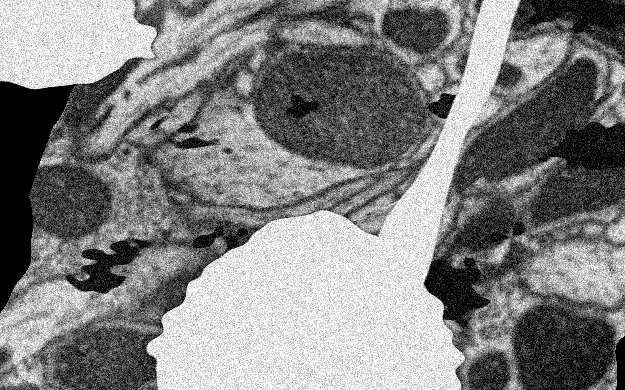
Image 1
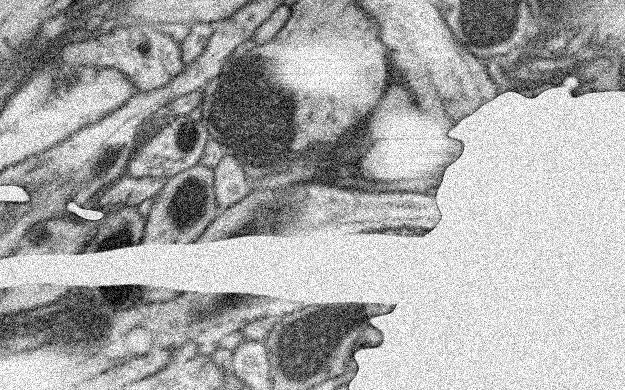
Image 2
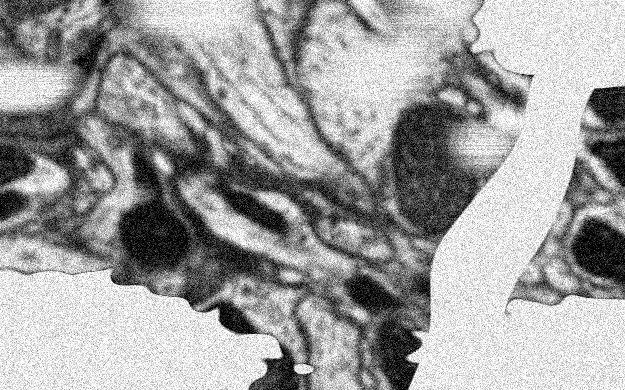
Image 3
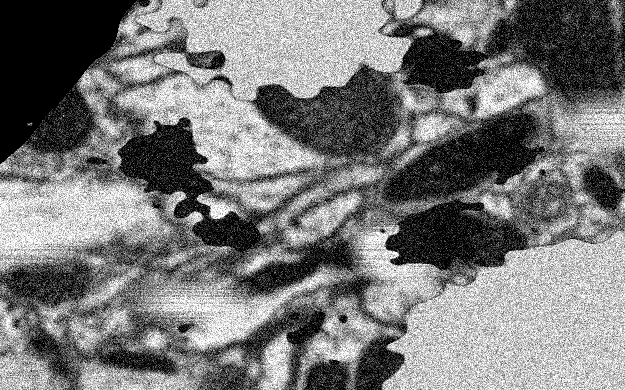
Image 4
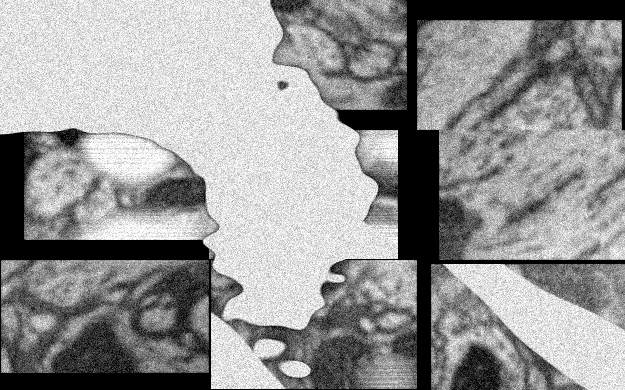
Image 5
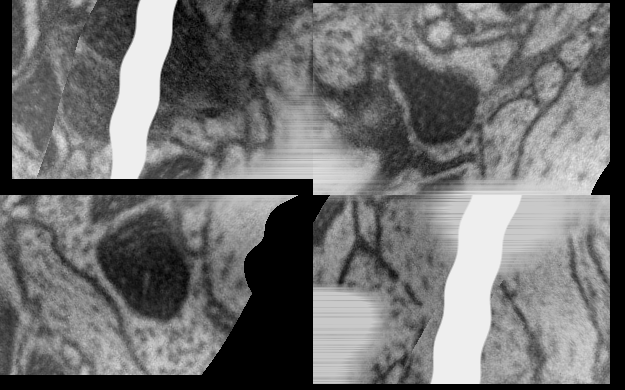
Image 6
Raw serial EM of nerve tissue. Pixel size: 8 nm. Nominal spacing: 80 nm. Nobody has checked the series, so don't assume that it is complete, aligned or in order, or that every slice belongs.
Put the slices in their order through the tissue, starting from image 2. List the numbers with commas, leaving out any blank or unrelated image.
2, 1, 4, 3, 6, 5

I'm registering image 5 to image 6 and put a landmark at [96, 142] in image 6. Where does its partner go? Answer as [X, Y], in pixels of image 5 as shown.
[531, 271]

